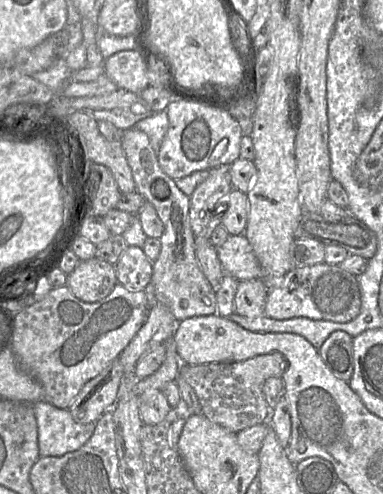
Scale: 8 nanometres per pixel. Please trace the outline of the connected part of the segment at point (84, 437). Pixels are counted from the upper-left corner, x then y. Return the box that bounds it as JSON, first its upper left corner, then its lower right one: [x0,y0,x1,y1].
[32,401,95,456]

